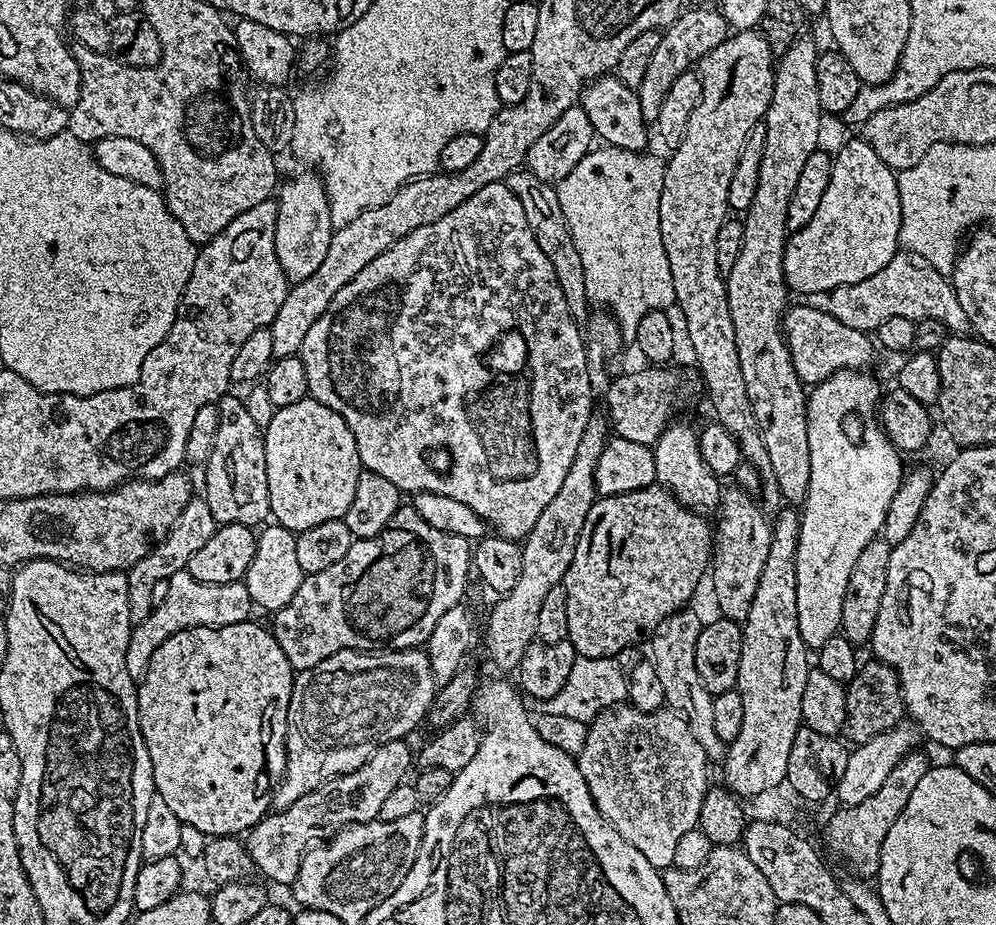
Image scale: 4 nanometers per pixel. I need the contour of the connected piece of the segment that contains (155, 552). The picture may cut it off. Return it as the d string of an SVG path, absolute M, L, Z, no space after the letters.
M193 498L182 512L171 534L152 549L150 555L142 558L133 568L127 569L128 585L130 586L130 614L133 621L139 622L149 616L158 596L158 586L163 585L174 575L187 569L194 553L214 538L218 525L214 514L210 514L210 506L203 498Z

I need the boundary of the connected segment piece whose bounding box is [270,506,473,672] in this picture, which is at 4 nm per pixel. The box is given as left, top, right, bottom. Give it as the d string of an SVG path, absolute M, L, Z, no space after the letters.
M401 506L394 514L394 518L390 518L387 526L374 538L353 539L350 550L346 550L344 557L338 562L334 562L334 566L329 566L326 570L318 570L318 574L305 576L304 581L298 586L298 594L294 594L294 598L290 598L290 602L286 602L286 606L282 606L282 610L275 613L273 620L276 621L270 624L270 631L276 637L282 654L286 654L290 666L296 672L310 670L314 666L318 666L318 662L351 648L355 648L357 652L383 652L385 650L397 652L407 648L420 648L427 645L430 630L434 630L438 618L442 618L442 614L446 614L446 610L450 610L450 606L459 604L465 599L464 587L468 584L468 572L470 576L472 568L472 554L473 549L470 547L470 541L466 538L446 534L442 530L434 530L434 526L430 526L430 522L426 522L426 518L422 518L416 513L415 507Z

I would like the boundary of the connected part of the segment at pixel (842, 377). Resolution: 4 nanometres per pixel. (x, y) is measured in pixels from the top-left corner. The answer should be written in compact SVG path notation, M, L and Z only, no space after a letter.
M849 370L839 372L822 383L815 385L807 393L808 397L808 441L810 442L810 486L804 496L800 512L800 533L798 534L798 550L796 551L796 581L798 582L798 630L802 634L802 642L809 650L819 650L832 636L840 632L842 618L842 598L846 598L846 582L850 582L850 574L854 570L854 562L862 554L862 550L871 540L877 539L878 533L884 527L886 510L890 510L890 501L898 494L898 486L904 481L906 464L903 464L902 453L888 441L888 436L881 428L878 419L878 409L882 399L882 388L876 385L876 380L864 370Z

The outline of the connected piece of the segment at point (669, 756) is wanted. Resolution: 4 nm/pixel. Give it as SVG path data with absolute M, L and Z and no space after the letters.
M631 706L610 708L606 712L601 712L595 720L588 724L586 742L575 757L575 761L576 765L580 767L582 778L586 778L590 798L594 798L594 806L602 814L602 818L606 818L606 822L610 822L610 826L614 826L614 830L618 830L618 834L622 834L622 838L626 838L626 842L630 842L630 846L634 846L634 850L639 850L645 856L646 862L650 862L650 866L654 866L657 870L673 867L674 853L676 847L678 847L678 841L685 834L690 834L690 830L694 830L699 825L702 798L708 793L710 787L710 781L708 781L708 767L710 767L708 755L699 745L698 738L694 738L694 734L690 734L690 726L686 726L684 719L667 706L658 708L655 712L643 712Z

